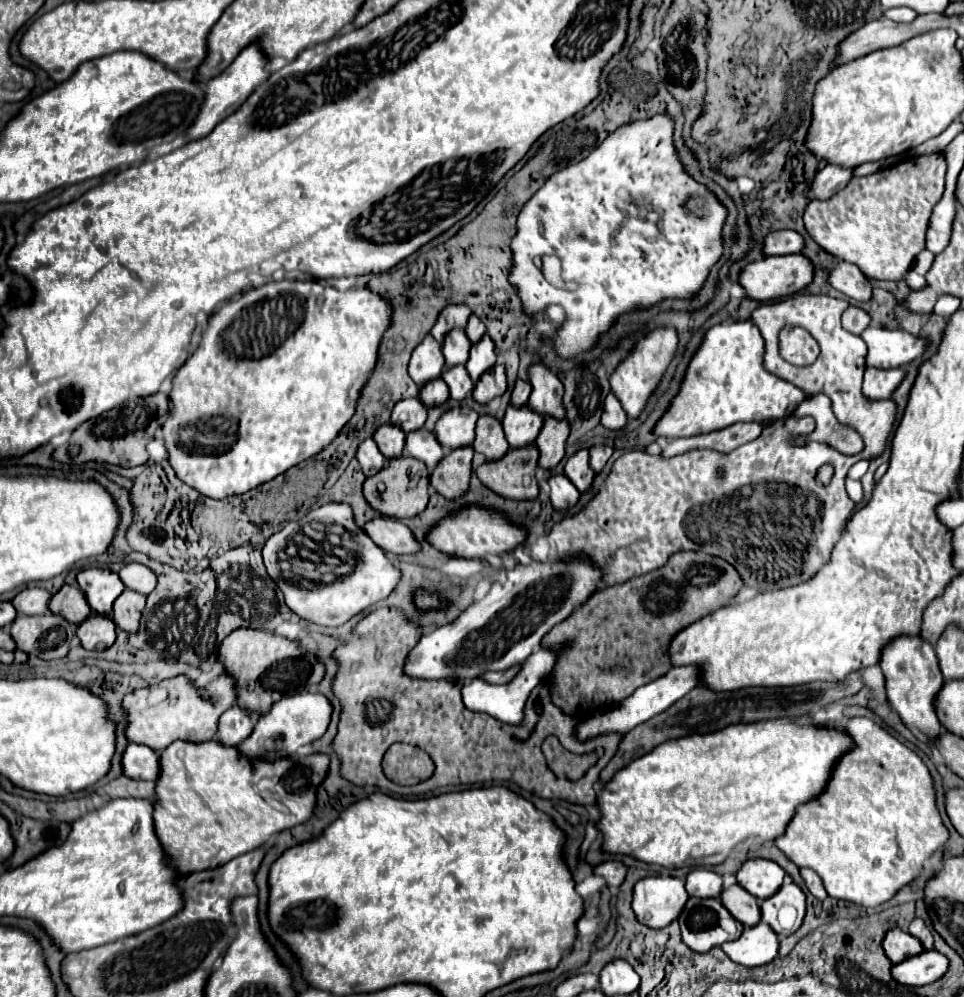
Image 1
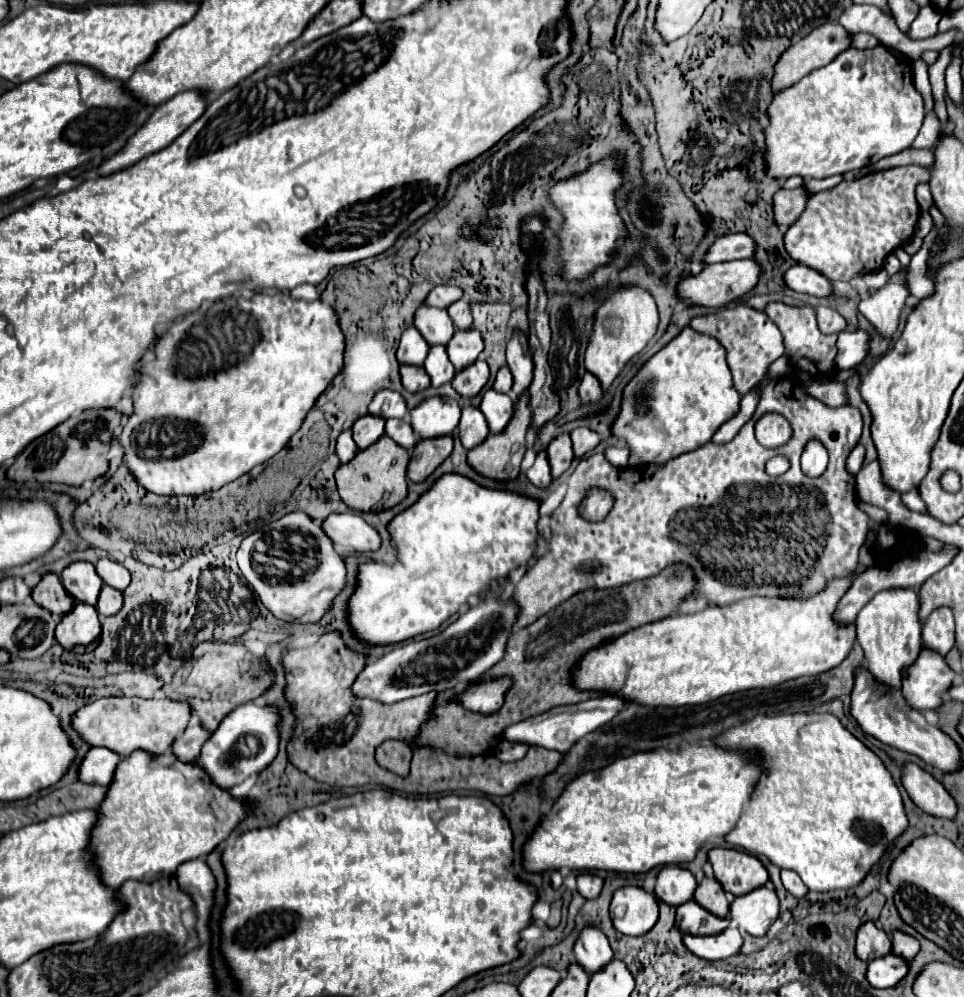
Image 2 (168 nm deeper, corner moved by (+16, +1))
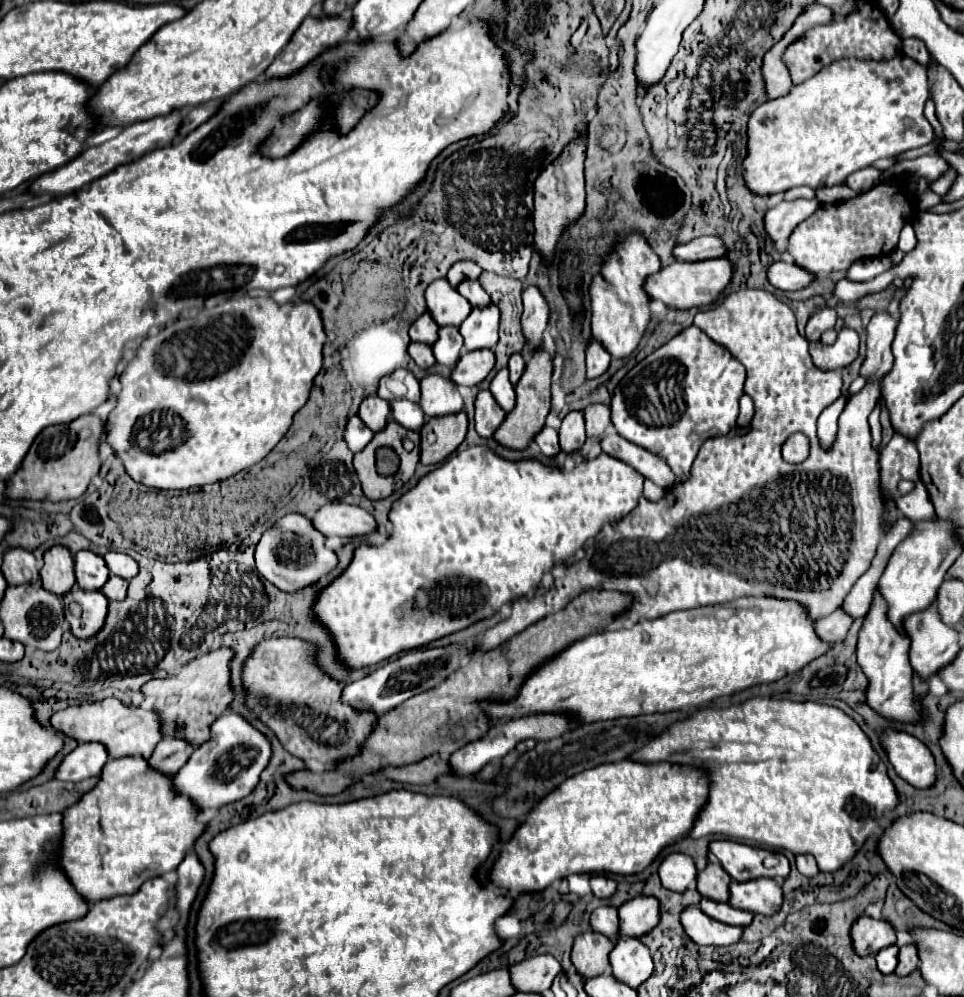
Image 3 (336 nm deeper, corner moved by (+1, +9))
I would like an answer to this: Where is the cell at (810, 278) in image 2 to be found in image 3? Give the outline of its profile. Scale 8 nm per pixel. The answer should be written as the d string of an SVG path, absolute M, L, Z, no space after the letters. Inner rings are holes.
M775 262L767 276L769 282L779 290L801 290L815 280L813 272L807 274L807 270L799 268L795 262Z

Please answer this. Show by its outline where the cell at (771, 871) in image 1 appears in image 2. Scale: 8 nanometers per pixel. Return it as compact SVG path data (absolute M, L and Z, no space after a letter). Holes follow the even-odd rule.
M712 848L708 852L708 862L714 868L714 878L720 882L724 892L732 896L742 896L768 880L768 870L764 864L746 852Z

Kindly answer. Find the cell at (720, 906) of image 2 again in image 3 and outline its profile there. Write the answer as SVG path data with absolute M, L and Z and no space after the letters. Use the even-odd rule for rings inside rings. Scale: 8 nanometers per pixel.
M709 862L703 872L697 876L697 890L715 902L727 902L729 900L729 876L723 872L721 864Z

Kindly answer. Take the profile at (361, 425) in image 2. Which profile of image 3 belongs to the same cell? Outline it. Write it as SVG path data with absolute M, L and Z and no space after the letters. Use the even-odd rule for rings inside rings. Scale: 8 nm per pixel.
M369 396L359 406L359 418L373 430L381 432L387 426L391 414L391 404L387 400L381 400L379 396Z

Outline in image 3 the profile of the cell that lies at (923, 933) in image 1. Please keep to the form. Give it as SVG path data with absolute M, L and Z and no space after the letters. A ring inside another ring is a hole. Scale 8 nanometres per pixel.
M909 942L909 944L901 946L901 950L899 950L899 966L897 966L895 974L897 976L907 976L909 972L913 972L917 968L917 964L919 964L917 948L915 948L913 942Z

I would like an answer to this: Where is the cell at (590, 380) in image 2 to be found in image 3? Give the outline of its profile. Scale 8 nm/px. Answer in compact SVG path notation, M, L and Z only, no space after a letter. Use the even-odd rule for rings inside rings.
M593 340L591 346L587 348L587 378L593 380L605 374L609 370L609 362L611 362L611 356L597 340Z

